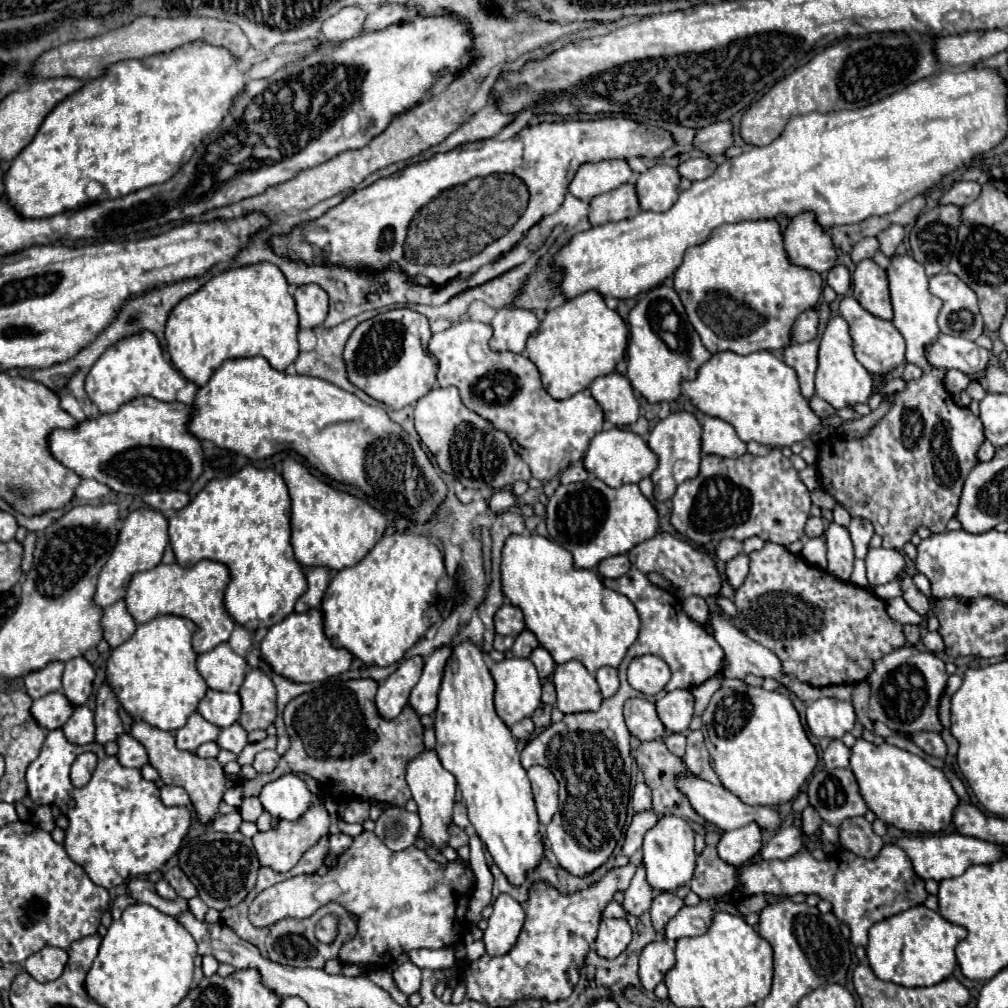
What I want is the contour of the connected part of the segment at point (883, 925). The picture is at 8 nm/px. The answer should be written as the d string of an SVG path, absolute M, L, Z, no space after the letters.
M916 905L876 923L870 929L866 955L878 979L904 987L928 987L952 975L956 967L954 949L964 937L964 927L948 923L936 911L930 911L924 905Z

